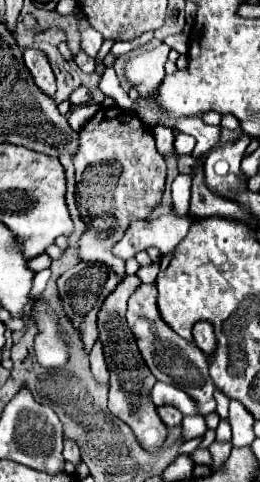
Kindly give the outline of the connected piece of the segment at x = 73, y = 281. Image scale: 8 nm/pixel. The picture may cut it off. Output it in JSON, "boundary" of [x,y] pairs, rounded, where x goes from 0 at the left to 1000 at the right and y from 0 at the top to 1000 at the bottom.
{"boundary":[[[304,544],[296,552],[265,556],[250,568],[219,581],[219,606],[250,643],[250,656],[265,656],[273,672],[312,689],[312,710],[327,718],[327,730],[342,734],[365,705],[373,705],[373,647],[396,631],[396,618],[435,606],[435,598],[465,585],[465,577],[404,548],[373,544]]]}

